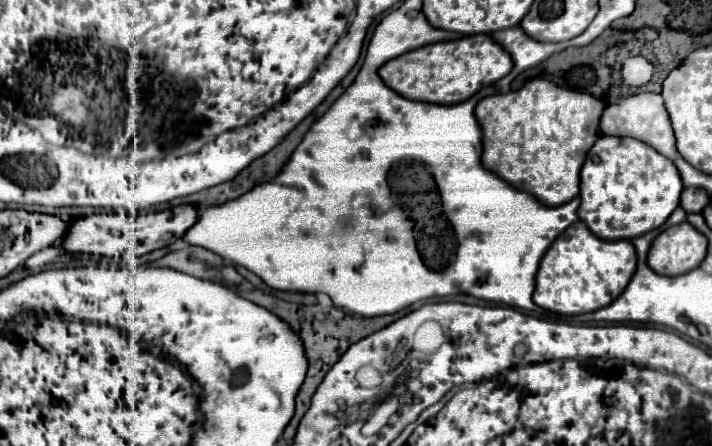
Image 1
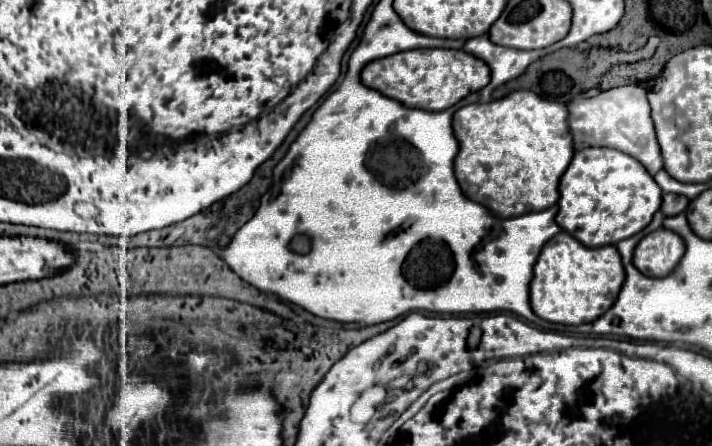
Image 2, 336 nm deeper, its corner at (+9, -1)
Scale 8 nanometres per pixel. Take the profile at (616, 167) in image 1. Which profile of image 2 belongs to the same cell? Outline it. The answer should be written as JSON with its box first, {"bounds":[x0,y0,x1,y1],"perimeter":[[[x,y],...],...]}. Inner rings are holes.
{"bounds":[555,148,663,248],"perimeter":[[[585,148],[581,152],[575,152],[569,168],[561,176],[559,182],[559,212],[555,216],[557,224],[567,230],[573,238],[577,238],[587,248],[599,248],[607,244],[617,244],[625,238],[631,238],[633,234],[641,232],[653,218],[653,214],[661,206],[663,192],[653,180],[653,176],[629,154],[623,154],[615,148]]]}

